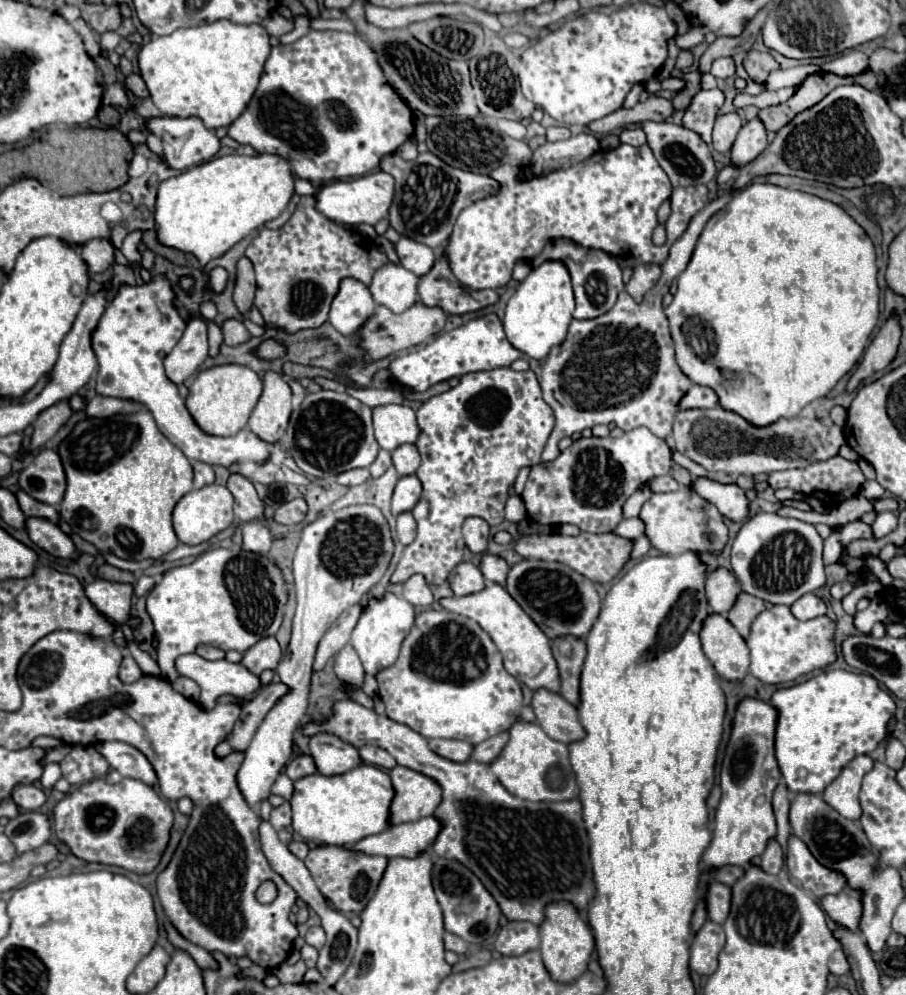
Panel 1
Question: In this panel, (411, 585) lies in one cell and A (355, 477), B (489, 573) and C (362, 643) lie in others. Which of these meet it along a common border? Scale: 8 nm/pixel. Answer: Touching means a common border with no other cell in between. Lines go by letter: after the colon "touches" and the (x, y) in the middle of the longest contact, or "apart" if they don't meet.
A: apart
B: apart
C: touches (407, 600)

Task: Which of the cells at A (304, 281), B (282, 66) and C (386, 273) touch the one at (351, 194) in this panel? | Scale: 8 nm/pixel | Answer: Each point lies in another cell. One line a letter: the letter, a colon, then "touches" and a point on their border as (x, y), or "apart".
A: touches (324, 214)
B: touches (354, 177)
C: apart

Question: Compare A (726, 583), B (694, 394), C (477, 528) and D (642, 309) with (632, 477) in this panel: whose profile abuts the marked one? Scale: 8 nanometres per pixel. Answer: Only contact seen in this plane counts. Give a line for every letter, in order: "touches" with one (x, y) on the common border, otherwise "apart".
A: apart
B: apart
C: apart
D: touches (648, 430)

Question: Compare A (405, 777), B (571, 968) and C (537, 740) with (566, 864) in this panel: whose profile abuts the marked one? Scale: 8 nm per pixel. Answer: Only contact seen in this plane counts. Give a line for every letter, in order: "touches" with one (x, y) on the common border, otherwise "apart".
A: touches (428, 778)
B: touches (561, 900)
C: touches (519, 796)

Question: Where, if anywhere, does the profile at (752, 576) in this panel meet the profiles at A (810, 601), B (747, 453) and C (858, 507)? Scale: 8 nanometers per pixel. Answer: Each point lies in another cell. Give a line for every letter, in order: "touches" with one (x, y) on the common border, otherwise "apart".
A: touches (801, 596)
B: apart
C: touches (795, 518)

